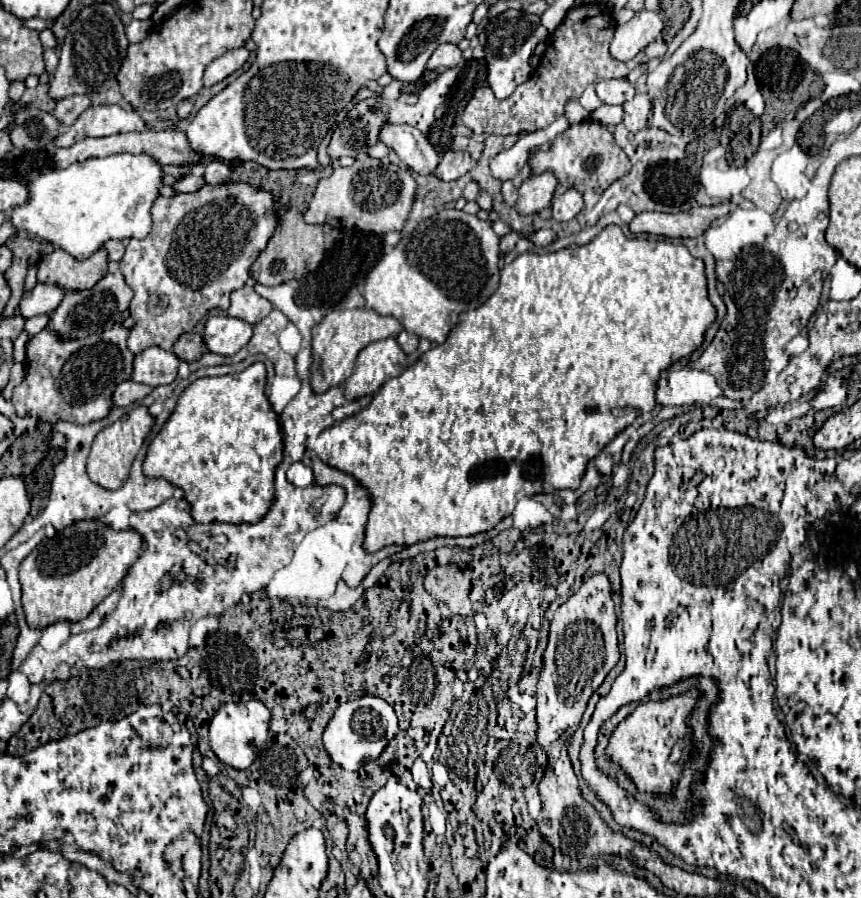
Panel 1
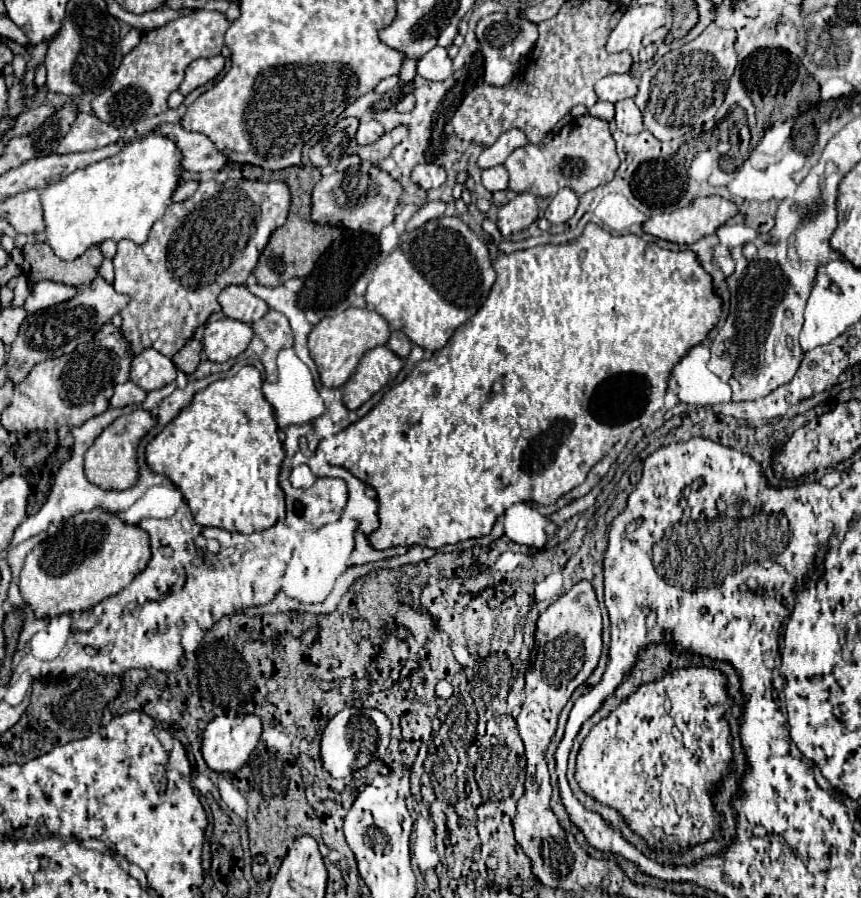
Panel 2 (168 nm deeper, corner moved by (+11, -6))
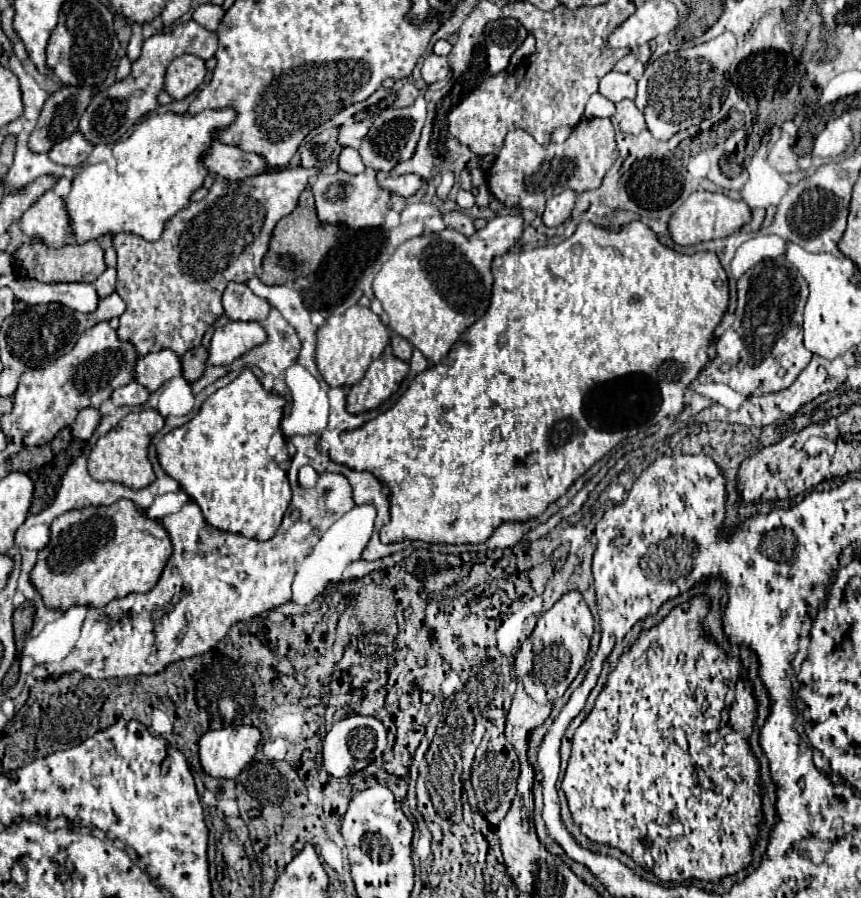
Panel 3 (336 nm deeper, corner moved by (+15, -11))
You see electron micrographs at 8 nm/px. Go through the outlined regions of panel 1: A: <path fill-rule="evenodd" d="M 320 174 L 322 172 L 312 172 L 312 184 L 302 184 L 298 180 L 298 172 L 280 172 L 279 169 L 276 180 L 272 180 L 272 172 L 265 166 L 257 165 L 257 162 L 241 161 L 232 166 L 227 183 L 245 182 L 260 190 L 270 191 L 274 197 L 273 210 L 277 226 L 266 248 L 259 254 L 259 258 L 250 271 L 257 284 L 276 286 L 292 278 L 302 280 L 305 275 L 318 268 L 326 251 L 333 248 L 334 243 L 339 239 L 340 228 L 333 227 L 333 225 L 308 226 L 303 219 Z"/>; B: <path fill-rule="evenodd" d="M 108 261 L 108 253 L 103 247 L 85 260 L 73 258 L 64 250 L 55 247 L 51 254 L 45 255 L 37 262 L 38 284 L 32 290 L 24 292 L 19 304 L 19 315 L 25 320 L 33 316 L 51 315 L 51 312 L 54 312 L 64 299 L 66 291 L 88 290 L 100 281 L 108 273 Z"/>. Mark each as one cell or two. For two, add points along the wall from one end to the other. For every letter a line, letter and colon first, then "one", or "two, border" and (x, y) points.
A: one
B: two, border (38, 283), (58, 285), (65, 291)

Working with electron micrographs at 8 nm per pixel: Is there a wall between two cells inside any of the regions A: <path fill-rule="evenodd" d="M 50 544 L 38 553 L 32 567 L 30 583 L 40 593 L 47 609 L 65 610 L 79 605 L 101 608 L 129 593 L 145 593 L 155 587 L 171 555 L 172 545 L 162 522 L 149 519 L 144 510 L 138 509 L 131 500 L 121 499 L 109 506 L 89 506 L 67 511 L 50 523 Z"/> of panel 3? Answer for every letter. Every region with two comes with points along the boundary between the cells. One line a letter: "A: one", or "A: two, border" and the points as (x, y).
A: one

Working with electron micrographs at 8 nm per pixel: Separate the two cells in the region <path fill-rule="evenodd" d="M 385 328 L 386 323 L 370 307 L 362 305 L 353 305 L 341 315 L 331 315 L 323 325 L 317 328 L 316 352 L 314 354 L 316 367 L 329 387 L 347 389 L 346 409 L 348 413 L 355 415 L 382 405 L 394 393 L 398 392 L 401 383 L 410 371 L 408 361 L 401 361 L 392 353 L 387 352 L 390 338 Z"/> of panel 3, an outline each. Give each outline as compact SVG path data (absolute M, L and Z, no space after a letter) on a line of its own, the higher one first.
M353 305L341 315L331 315L317 328L314 358L329 387L348 389L365 376L370 363L389 349L390 338L385 328L386 323L370 307L362 305Z
M385 351L370 363L365 376L347 389L347 412L355 415L376 409L398 392L409 371L408 361Z

